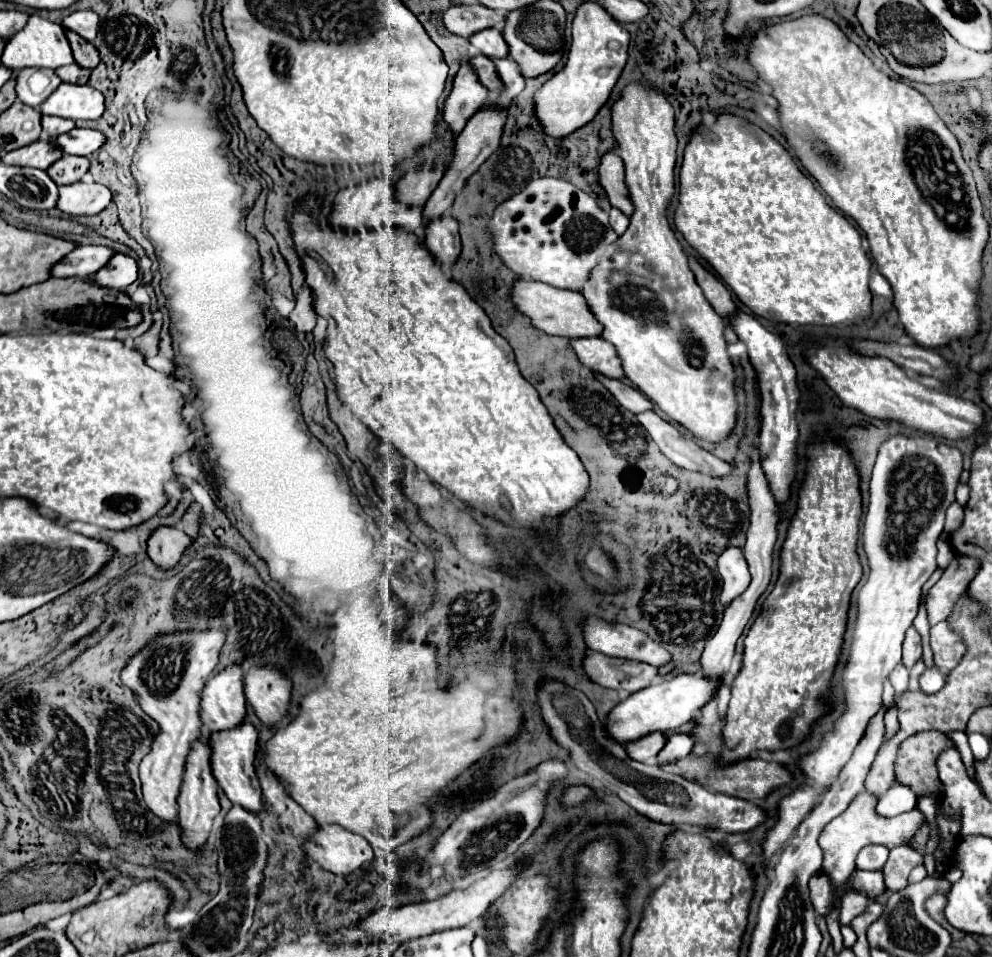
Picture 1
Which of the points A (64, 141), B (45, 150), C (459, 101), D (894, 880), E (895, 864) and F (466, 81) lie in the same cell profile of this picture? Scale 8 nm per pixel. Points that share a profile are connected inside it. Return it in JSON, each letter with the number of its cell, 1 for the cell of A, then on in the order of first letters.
{"A":1,"B":2,"C":3,"D":4,"E":4,"F":3}

